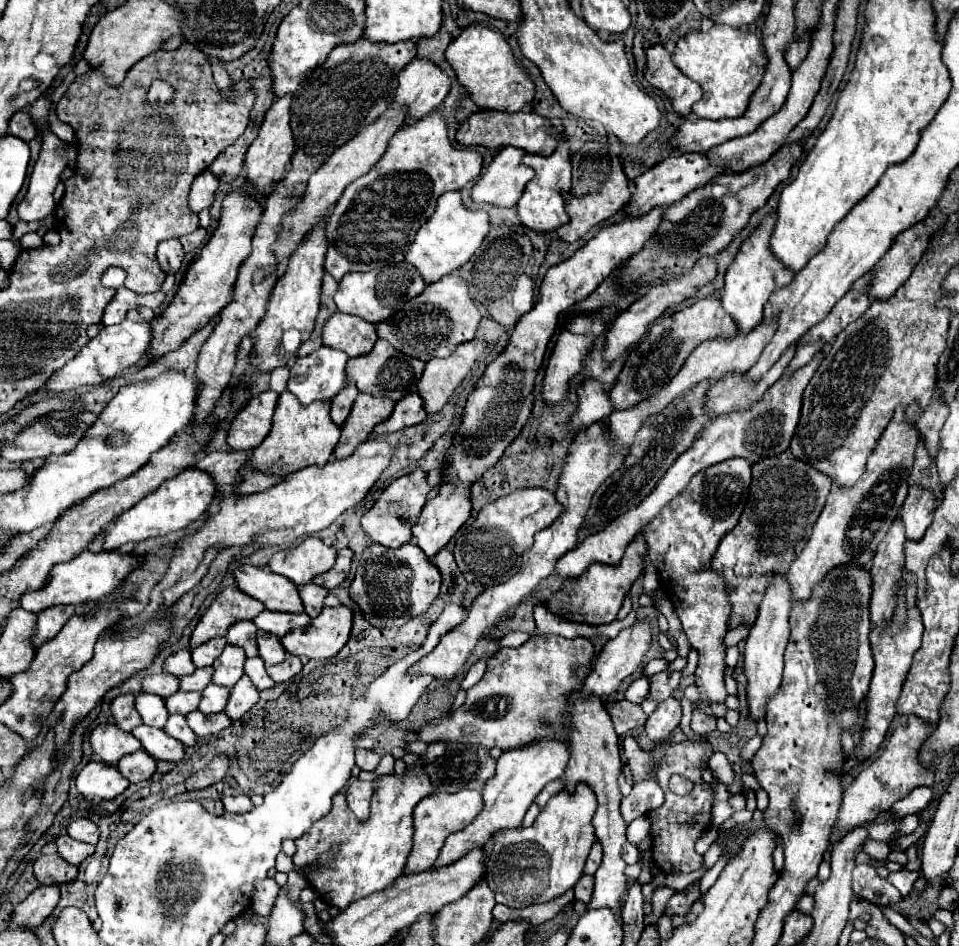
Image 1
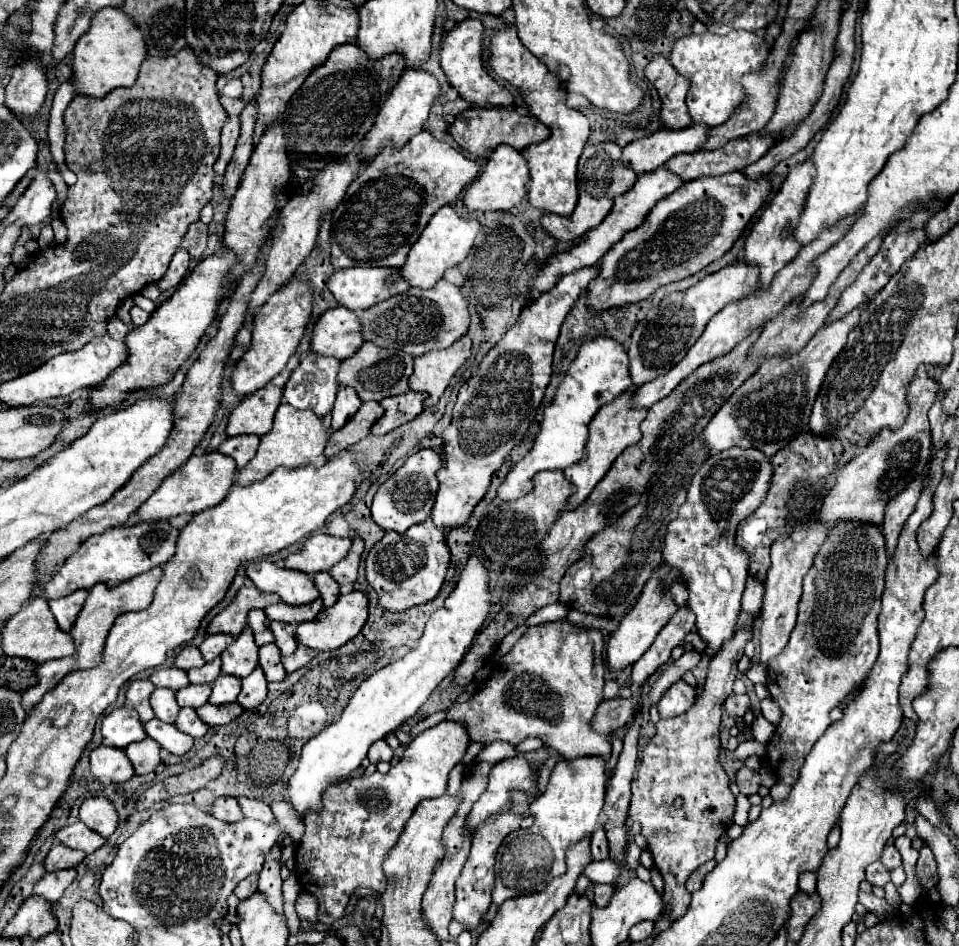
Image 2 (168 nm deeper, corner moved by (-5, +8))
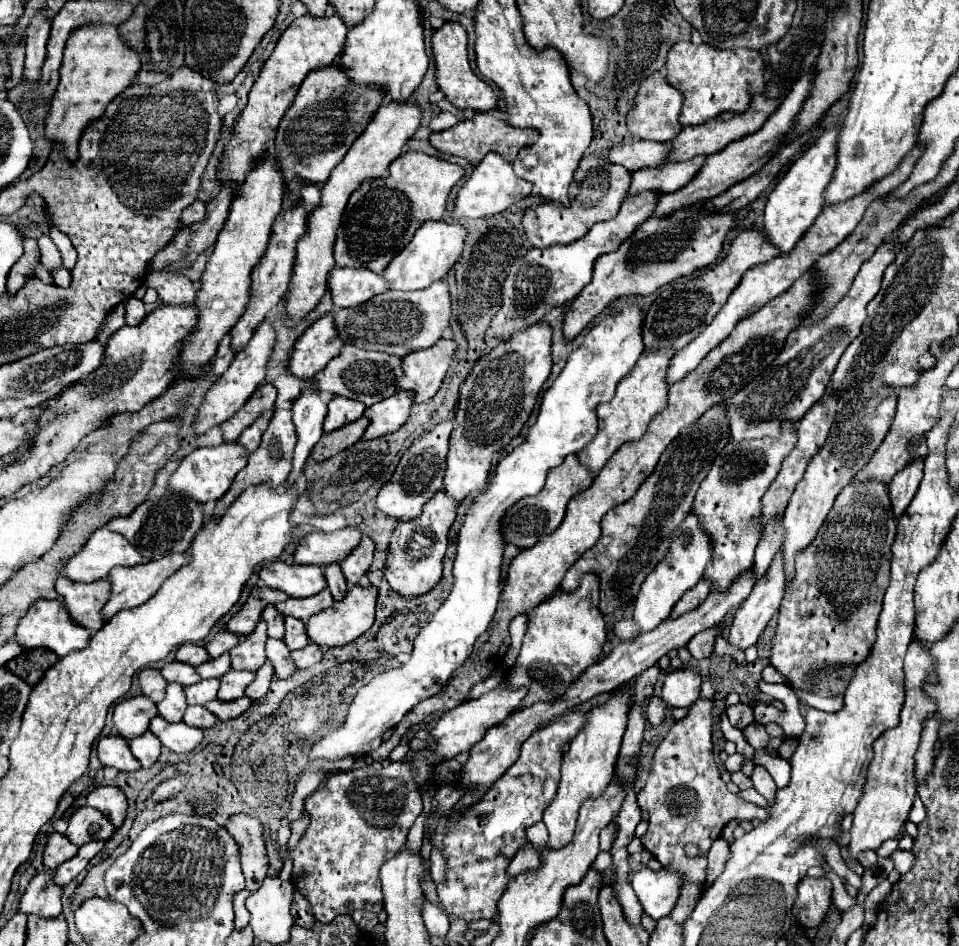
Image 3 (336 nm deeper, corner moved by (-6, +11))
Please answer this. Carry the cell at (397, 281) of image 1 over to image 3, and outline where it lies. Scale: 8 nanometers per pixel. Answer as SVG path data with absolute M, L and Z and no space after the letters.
M333 268L329 274L329 290L335 308L355 308L377 294L389 290L383 276L367 268Z

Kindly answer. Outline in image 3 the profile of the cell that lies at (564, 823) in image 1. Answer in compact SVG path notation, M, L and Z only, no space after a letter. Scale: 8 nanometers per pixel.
M615 690L613 698L609 702L605 702L603 706L597 706L597 708L593 708L589 712L585 728L571 740L569 752L563 756L561 780L559 780L557 796L553 798L553 802L543 812L543 822L545 822L545 826L549 830L549 838L547 838L543 848L539 848L533 842L529 842L517 852L517 856L511 858L509 868L507 868L509 870L507 872L509 880L513 880L515 876L519 876L523 872L531 872L531 870L539 868L541 854L545 850L559 850L565 844L569 844L573 834L575 834L575 826L577 826L577 816L579 816L581 804L585 800L601 796L605 792L605 788L609 786L609 782L613 780L613 768L617 764L621 738L623 738L623 732L625 732L625 720L627 720L627 712L629 712L627 700L629 700L629 692L627 690Z

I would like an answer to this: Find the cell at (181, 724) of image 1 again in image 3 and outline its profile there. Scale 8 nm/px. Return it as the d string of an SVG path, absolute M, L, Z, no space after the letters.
M187 706L185 716L183 716L183 722L187 726L205 730L205 728L211 728L217 722L217 718L211 712L207 712L203 706Z

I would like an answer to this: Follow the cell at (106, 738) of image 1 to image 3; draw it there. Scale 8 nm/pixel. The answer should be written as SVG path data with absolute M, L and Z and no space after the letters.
M135 696L135 698L123 700L113 710L115 730L125 740L143 736L149 728L149 720L155 716L157 716L157 706L145 696Z

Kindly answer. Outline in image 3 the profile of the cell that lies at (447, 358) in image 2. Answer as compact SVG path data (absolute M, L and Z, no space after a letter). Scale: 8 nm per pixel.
M441 338L433 348L407 354L403 358L405 376L399 380L399 388L415 392L415 404L431 400L443 384L457 346L453 338Z

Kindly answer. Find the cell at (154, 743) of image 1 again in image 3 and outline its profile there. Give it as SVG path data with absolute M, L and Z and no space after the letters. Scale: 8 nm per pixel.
M155 716L151 720L149 730L161 740L165 748L169 748L175 754L189 754L193 748L197 748L197 744L203 738L203 732L199 728L191 728L183 722L171 724L161 716Z

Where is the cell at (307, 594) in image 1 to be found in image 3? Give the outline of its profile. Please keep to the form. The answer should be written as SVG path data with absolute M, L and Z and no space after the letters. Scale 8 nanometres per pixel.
M329 564L329 566L325 566L323 572L325 572L327 586L333 594L333 600L343 600L345 592L347 592L347 580L345 580L339 564Z

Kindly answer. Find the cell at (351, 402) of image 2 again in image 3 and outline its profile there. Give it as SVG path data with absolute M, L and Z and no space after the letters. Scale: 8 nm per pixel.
M333 396L333 400L329 402L329 412L325 418L325 432L333 432L345 424L349 424L351 420L357 420L363 416L365 412L365 404L357 402L357 400L349 400L343 396Z

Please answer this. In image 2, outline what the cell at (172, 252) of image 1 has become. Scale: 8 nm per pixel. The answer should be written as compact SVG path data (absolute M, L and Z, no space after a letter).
M178 249L174 253L166 275L162 279L158 279L156 285L162 293L166 293L166 291L176 289L182 281L184 283L176 289L176 293L168 301L164 301L150 315L150 319L144 325L134 327L126 335L128 359L116 371L112 371L112 375L108 375L108 379L102 385L98 385L90 391L88 403L90 403L92 409L116 407L126 399L126 395L130 391L138 391L138 389L148 391L152 387L160 387L160 385L172 381L172 375L178 371L178 367L196 349L196 345L198 345L200 337L204 335L206 327L216 319L218 305L222 301L222 295L226 293L224 277L228 275L228 269L236 263L236 259L232 257L232 253L228 249L224 249L224 251L218 249L212 257L200 261L194 267L194 271L186 277L188 261L190 261L190 257L188 257L186 249Z

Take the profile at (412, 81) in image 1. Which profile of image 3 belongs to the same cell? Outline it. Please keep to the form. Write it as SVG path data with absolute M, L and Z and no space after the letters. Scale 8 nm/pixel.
M415 100L407 102L385 102L375 112L373 120L367 124L365 132L351 144L349 152L345 154L345 160L331 172L329 180L323 184L321 190L321 204L311 212L307 232L297 244L297 266L293 268L289 294L287 294L287 324L295 326L305 314L309 314L327 288L327 276L335 266L333 260L333 244L335 244L335 232L341 222L341 212L345 210L345 204L353 190L357 190L357 184L365 178L377 178L385 176L389 164L403 152L411 136L421 126L421 108L415 104Z

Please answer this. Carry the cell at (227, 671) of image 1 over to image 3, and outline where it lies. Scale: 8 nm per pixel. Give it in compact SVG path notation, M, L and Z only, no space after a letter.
M261 620L255 630L235 648L229 650L231 654L231 668L233 670L257 670L265 664L265 640L267 640L267 628Z

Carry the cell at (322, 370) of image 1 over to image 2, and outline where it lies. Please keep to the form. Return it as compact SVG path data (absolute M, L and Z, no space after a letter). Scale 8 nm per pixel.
M306 353L284 387L284 401L296 409L310 409L326 417L332 411L338 391L338 367L340 361L334 357Z

